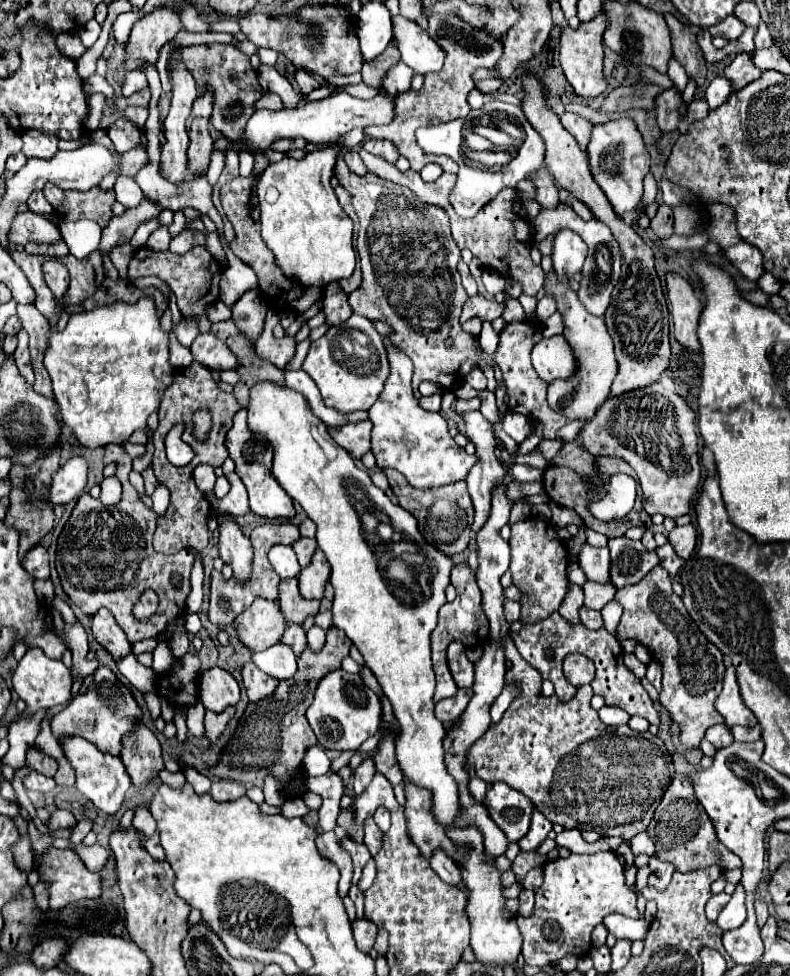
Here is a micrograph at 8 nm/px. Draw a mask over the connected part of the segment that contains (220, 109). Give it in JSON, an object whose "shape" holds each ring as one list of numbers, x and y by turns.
{"shape":[[208,44,208,46,188,46,182,50,182,58,196,78,198,86,208,88,214,92,214,112,210,116,210,124,222,132,230,140,242,138,242,130,246,128,246,122,250,114,254,114,254,104,262,98,264,90,258,84,258,74,250,66,250,58,240,52,236,46,228,44]]}

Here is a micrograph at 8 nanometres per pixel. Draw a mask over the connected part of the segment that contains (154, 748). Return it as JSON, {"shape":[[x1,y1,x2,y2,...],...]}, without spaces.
{"shape":[[138,726,138,730,126,736,122,742,124,750,120,758,126,766,126,772,132,784,138,790,144,790,146,784,158,780,158,772,164,770,160,742,146,726]]}

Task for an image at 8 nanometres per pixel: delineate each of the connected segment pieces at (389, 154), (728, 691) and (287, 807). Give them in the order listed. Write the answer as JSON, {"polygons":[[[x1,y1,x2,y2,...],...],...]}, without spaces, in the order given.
{"polygons":[[[370,138,370,140,366,140,364,142,364,146,362,146,364,150,368,150,370,154,374,154,374,156,380,156,380,158,384,158,386,162,396,162,398,160,398,150,396,150,396,146,390,142,390,140,374,140,374,138]],[[734,666,726,668,726,676,724,676,724,690,716,700,716,710,724,716,728,726,740,724,740,726,754,726,756,718,754,712,746,708,746,704,742,702,742,694,740,694,740,686,736,680,736,670]],[[302,798,298,800,286,800,282,806,280,806,280,814,286,816,286,818,296,818,296,816,306,816,310,812,310,808,302,802]]]}

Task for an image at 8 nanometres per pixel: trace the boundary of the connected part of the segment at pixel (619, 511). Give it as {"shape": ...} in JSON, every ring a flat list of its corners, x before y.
{"shape":[[614,474,610,478,606,496,602,496,600,500,594,500,590,504,590,512,598,518,598,520,620,520,626,518,628,512,634,506,634,498,636,498,636,482,634,478,626,476,626,474]]}

